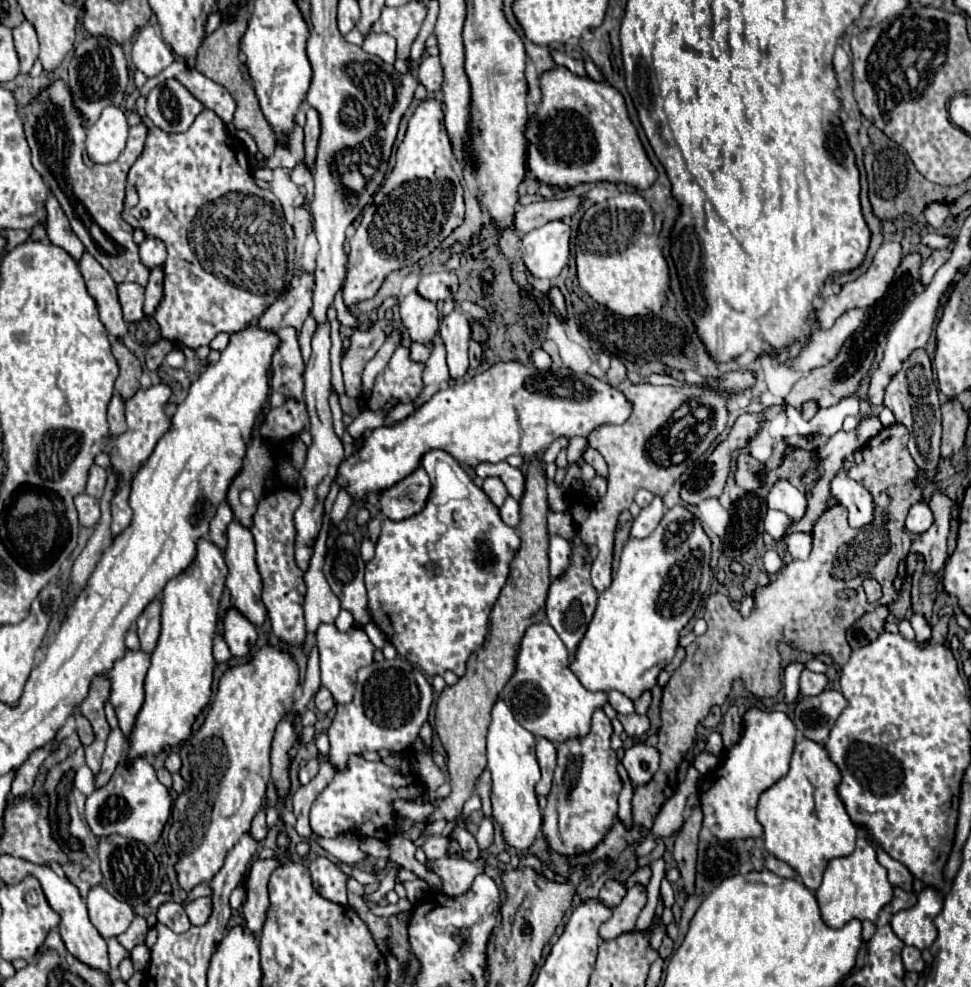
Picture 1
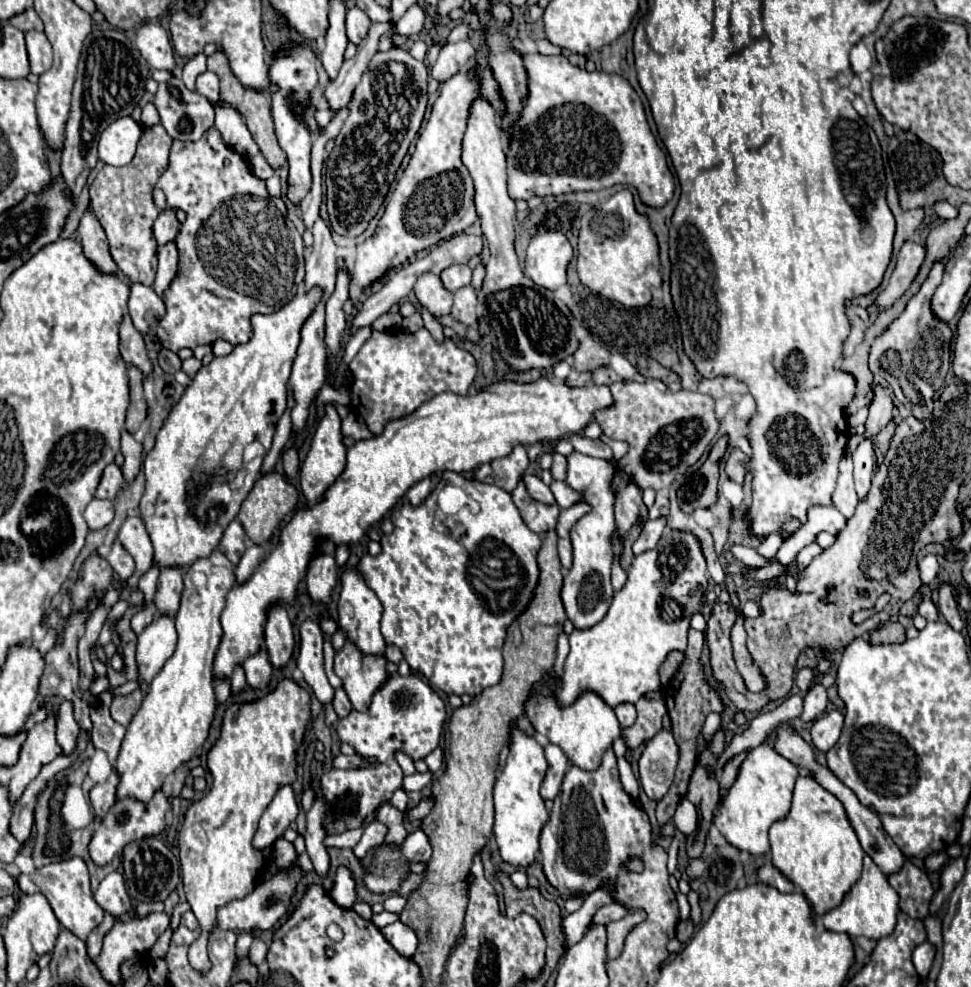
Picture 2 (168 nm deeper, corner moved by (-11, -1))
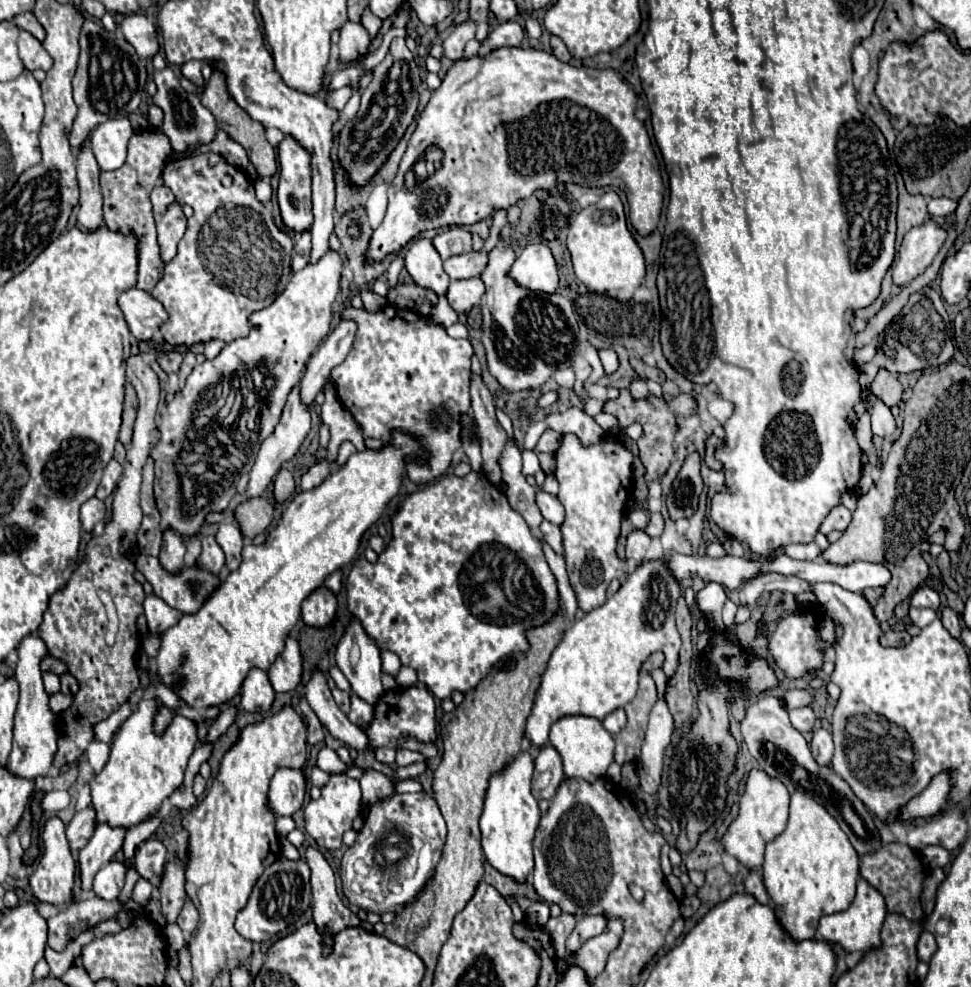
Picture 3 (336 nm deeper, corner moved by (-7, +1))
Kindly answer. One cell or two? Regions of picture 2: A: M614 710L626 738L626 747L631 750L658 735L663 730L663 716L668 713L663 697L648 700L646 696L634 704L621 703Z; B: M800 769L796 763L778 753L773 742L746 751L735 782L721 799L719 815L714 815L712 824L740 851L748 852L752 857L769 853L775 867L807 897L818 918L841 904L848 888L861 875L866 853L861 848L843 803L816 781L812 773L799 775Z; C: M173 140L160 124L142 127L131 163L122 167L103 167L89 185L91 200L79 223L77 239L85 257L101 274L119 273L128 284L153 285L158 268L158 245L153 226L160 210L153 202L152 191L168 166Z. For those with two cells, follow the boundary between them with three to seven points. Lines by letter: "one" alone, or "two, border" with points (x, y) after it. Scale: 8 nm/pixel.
A: two, border (634, 704), (636, 718), (629, 726), (622, 728)
B: two, border (799, 775), (793, 785), (789, 810), (783, 818), (775, 820), (768, 828), (769, 852)
C: two, border (89, 207), (104, 232), (110, 257), (119, 272)

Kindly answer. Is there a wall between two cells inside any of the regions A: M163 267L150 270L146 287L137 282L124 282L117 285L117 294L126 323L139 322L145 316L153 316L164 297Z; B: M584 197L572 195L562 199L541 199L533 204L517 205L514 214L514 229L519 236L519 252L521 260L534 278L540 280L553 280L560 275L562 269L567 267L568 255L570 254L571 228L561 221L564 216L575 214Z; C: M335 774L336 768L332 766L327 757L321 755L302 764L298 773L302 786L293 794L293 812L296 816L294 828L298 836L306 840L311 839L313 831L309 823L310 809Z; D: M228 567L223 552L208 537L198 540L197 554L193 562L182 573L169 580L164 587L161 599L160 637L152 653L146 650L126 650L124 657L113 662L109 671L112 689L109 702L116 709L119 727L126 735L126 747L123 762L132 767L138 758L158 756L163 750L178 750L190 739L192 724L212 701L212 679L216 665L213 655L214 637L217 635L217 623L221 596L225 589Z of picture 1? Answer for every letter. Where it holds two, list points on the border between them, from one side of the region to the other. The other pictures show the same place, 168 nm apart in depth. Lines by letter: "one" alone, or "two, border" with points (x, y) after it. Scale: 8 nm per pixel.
A: two, border (145, 287), (142, 308), (147, 314)
B: two, border (560, 220), (554, 219), (534, 227), (521, 239)
C: two, border (319, 757), (318, 771), (302, 785)
D: two, border (151, 653), (150, 664), (143, 685), (144, 699), (126, 736)

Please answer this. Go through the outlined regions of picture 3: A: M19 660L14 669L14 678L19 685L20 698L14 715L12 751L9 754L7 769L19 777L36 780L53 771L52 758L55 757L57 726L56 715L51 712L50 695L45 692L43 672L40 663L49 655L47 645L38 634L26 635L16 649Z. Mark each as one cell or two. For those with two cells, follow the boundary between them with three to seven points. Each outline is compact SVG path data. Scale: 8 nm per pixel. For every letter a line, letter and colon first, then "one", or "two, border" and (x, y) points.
A: one

